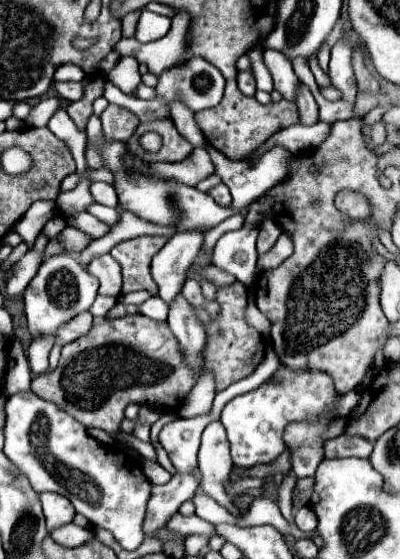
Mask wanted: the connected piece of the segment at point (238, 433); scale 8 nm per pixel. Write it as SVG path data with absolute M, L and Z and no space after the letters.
M281 366L279 372L273 376L273 382L261 384L261 388L227 402L221 412L221 424L227 430L233 464L239 468L249 468L255 464L273 462L285 450L285 444L283 444L285 426L297 418L309 418L309 414L321 414L321 410L325 410L325 406L333 402L333 394L337 392L333 390L333 380L327 378L327 374L309 374L309 370L301 370L301 374L297 374L297 370L285 370L285 366Z

